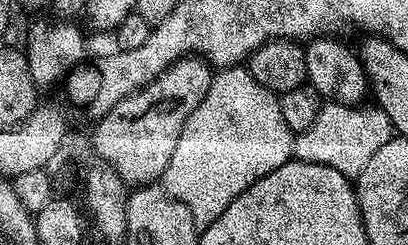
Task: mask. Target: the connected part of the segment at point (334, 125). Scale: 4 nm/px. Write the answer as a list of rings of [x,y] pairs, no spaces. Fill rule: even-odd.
[[[332,100],[321,105],[318,116],[310,128],[295,135],[292,153],[299,161],[326,164],[354,180],[366,168],[370,156],[382,148],[392,137],[392,121],[379,108],[367,110],[364,104],[349,104],[347,101]]]

